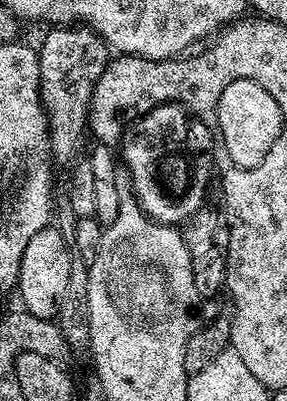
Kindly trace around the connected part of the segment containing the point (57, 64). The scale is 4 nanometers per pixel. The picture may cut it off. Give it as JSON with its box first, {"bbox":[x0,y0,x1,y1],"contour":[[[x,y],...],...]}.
{"bbox":[38,25,109,164],"contour":[[[55,25],[43,39],[43,44],[38,44],[39,57],[39,97],[43,110],[47,113],[47,124],[51,134],[51,158],[56,164],[76,162],[75,154],[83,145],[83,134],[88,134],[87,114],[89,101],[93,97],[93,89],[97,81],[101,81],[101,73],[105,73],[109,62],[109,48],[107,42],[91,30],[82,25]]]}

